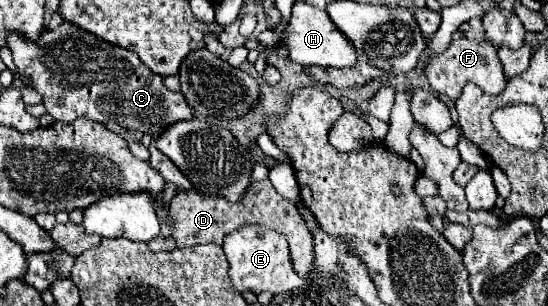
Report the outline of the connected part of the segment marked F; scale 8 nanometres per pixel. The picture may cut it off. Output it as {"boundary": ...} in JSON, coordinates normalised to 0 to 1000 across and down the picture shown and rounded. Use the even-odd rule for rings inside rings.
{"boundary":[[[861,59],[854,72],[847,72],[825,118],[821,150],[796,190],[788,190],[777,222],[774,242],[788,281],[792,301],[814,307],[825,327],[832,327],[843,301],[843,288],[850,275],[869,275],[876,281],[887,307],[912,307],[923,288],[923,261],[920,261],[920,229],[912,222],[912,190],[909,190],[909,163],[898,157],[898,144],[883,144],[883,98],[876,92],[876,59]]]}

